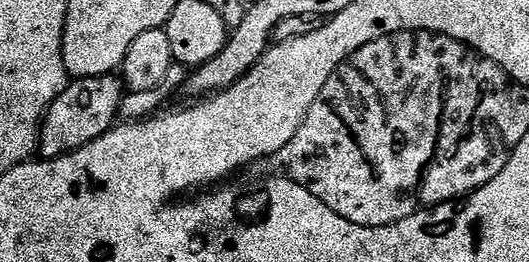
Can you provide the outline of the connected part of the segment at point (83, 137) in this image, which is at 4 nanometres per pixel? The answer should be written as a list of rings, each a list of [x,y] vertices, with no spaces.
[[[114,75],[71,80],[64,92],[50,104],[40,122],[41,156],[46,159],[62,157],[103,137],[119,116],[123,94],[123,82]]]

